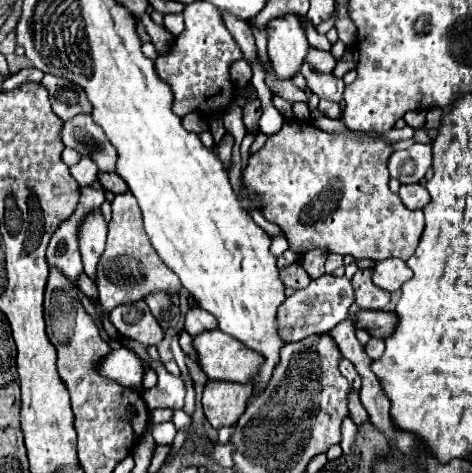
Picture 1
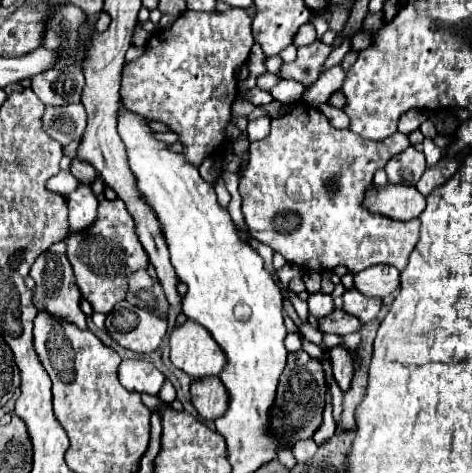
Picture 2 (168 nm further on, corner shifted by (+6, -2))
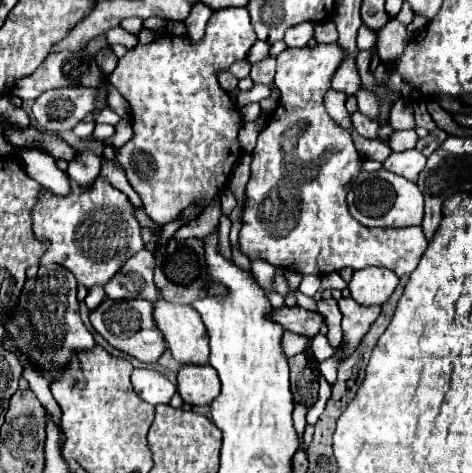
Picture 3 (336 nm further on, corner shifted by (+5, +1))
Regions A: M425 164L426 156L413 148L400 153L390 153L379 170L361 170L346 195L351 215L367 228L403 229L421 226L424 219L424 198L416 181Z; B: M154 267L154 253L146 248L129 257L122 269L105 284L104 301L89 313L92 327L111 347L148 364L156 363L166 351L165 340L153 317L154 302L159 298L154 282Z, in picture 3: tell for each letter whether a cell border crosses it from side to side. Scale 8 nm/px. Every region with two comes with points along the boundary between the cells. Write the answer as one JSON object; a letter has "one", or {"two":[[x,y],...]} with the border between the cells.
{"A":{"two":[[382,168],[384,167],[390,172],[415,182]]},"B":{"two":[[106,298],[127,299],[137,297],[153,302]]}}

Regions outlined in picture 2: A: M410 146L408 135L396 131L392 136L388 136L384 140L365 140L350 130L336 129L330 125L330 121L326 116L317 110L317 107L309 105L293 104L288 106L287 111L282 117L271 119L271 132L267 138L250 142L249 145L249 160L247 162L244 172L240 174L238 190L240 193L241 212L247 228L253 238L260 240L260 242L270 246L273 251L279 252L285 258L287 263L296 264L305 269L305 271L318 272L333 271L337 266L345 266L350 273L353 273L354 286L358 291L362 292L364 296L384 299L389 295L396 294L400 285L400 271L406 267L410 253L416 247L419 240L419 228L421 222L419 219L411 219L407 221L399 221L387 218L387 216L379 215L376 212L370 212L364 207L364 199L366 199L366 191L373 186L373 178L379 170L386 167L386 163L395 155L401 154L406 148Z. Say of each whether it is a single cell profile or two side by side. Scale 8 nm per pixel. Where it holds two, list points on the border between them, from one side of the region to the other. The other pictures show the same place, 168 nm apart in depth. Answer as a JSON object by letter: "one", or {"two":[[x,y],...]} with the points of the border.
{"A":{"two":[[399,271],[389,264],[377,263],[353,274]]}}

